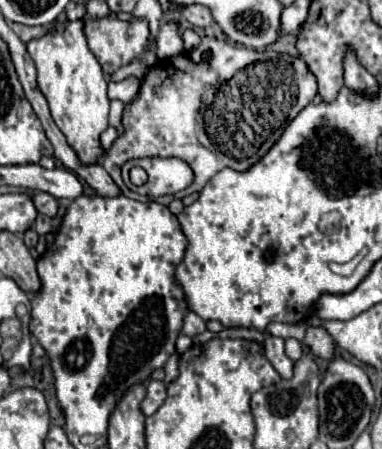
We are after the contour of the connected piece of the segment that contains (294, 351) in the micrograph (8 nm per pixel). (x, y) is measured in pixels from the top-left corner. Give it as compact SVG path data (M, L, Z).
M287 338L285 340L285 352L287 352L287 356L291 360L299 360L303 356L303 344L299 340L295 340L295 338Z

